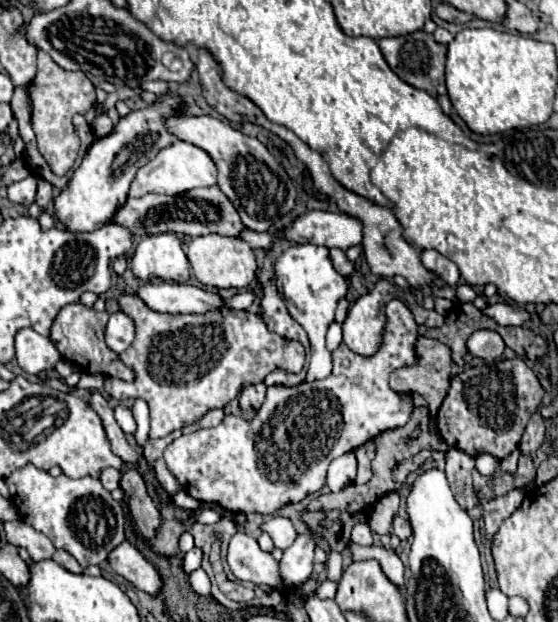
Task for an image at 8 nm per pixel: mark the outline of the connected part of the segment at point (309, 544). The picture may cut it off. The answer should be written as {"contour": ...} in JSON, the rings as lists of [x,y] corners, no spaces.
{"contour":[[[300,533],[296,541],[284,551],[280,559],[280,575],[286,583],[304,583],[312,575],[316,537],[312,533]]]}

